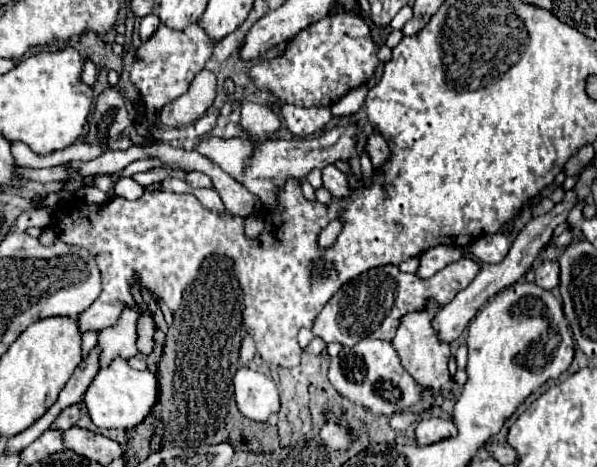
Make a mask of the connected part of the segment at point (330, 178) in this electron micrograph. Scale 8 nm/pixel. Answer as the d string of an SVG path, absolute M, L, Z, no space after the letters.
M326 166L322 168L322 180L324 180L324 188L332 194L332 196L348 196L352 194L350 190L350 182L346 178L346 174L342 174L336 166Z

